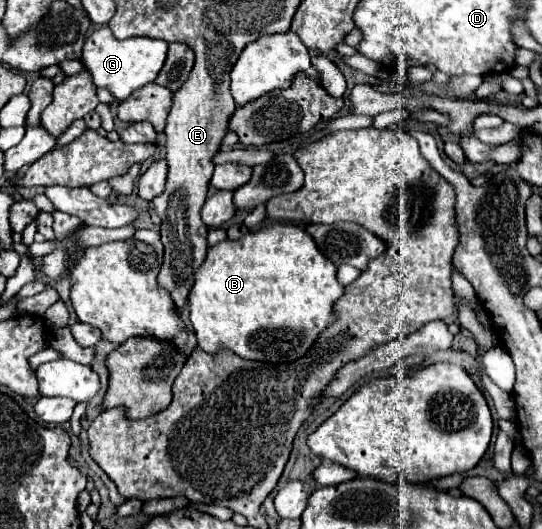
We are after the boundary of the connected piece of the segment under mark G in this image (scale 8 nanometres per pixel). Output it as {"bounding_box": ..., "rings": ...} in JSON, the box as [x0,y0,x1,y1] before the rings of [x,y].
{"bounding_box":[82,26,168,100],"rings":[[[102,26],[86,38],[82,48],[82,64],[94,76],[96,86],[108,88],[118,100],[124,100],[134,90],[142,88],[144,84],[152,82],[158,76],[158,70],[162,68],[162,62],[166,60],[166,52],[168,52],[168,44],[162,40],[144,38],[144,36],[116,40],[110,28]]]}

